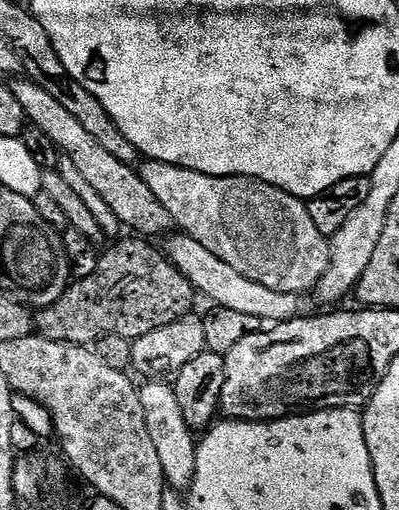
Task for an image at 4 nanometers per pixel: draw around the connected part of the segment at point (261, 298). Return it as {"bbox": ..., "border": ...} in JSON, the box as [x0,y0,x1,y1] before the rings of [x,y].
{"bbox":[164,232,300,324],"border":[[[178,232],[168,239],[168,246],[164,252],[171,263],[188,279],[197,293],[202,293],[213,305],[224,308],[233,308],[236,312],[247,313],[248,316],[256,316],[268,324],[286,322],[299,315],[300,298],[297,294],[275,292],[272,288],[266,288],[256,281],[248,280],[241,276],[236,268],[229,267],[224,260],[213,256],[212,252],[205,248],[199,241]]]}

